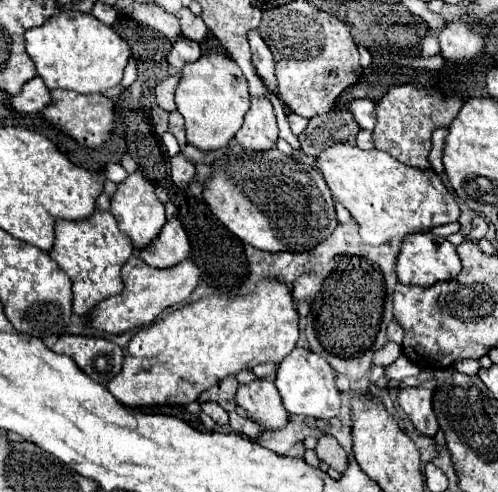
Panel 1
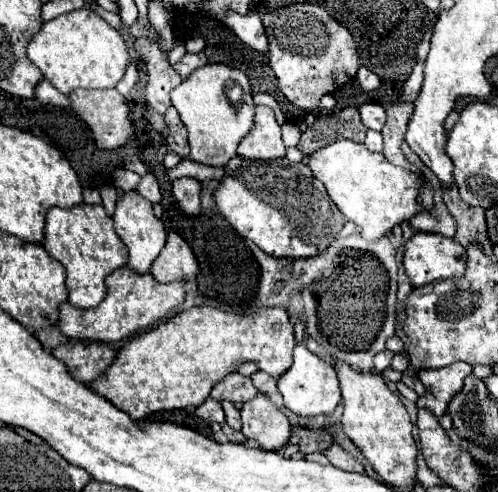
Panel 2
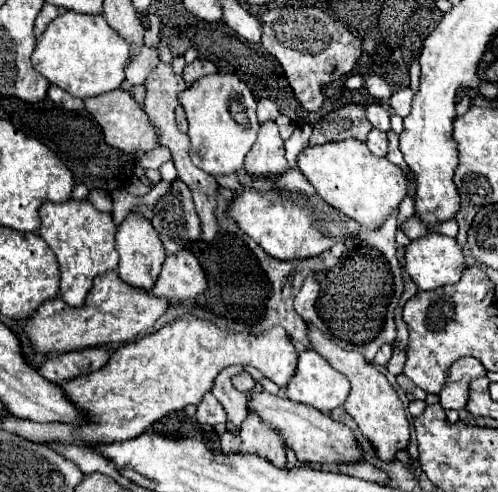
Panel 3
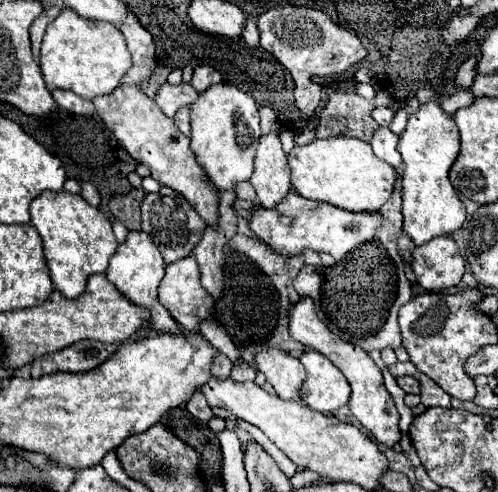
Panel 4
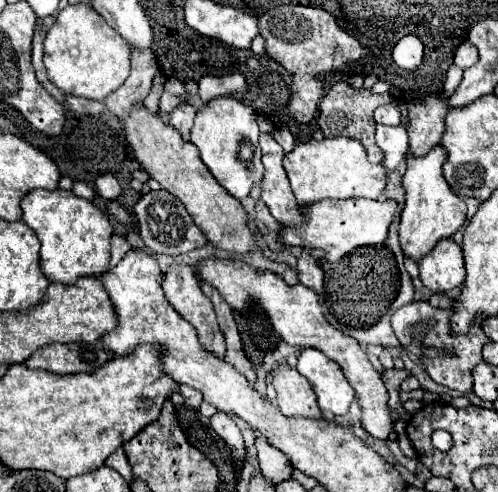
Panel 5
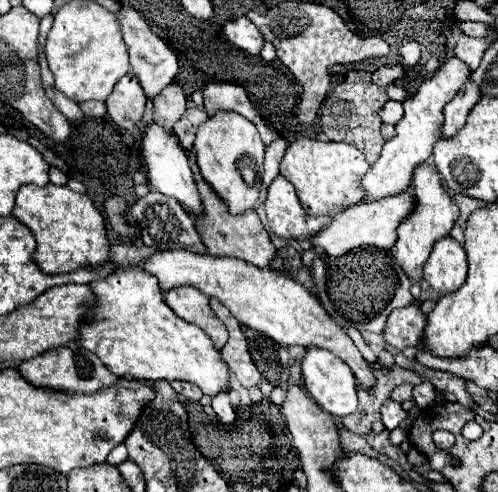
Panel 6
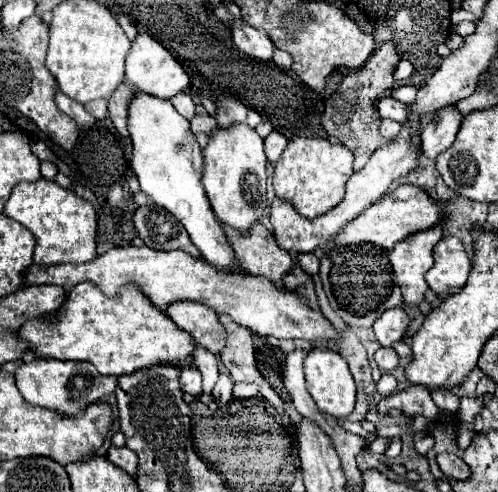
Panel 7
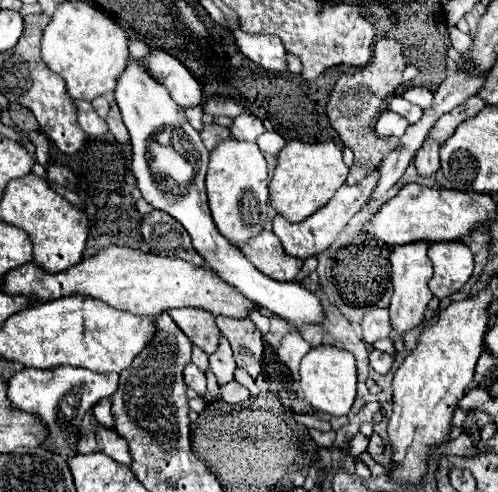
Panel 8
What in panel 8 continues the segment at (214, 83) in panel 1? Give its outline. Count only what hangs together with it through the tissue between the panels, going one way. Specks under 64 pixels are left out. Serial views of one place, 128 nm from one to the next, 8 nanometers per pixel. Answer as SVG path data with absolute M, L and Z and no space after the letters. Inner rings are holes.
M234 138L220 142L210 152L206 190L212 220L230 244L240 246L262 232L268 214L268 172L258 144L238 142Z

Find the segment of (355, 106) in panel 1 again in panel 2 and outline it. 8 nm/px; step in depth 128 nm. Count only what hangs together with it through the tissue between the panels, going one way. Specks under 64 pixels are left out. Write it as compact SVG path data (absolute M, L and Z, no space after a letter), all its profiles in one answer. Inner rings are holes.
M370 102L370 104L362 104L358 110L360 110L360 116L368 128L382 130L382 126L386 124L386 110L382 104Z

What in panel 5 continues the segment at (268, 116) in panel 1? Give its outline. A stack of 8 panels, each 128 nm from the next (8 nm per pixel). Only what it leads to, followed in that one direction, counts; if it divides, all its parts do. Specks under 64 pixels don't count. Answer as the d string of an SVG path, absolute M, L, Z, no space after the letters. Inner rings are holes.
M260 134L260 148L262 148L262 164L266 168L264 178L262 178L260 200L268 206L270 214L276 218L280 226L302 224L304 212L294 200L290 180L284 172L282 148L276 144L272 134Z

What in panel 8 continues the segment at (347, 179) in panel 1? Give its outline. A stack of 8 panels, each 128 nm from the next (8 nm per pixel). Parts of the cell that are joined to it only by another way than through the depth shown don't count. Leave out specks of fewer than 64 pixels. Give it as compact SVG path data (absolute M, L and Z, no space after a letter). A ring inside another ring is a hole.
M288 142L278 154L278 164L270 180L270 206L286 220L302 222L334 196L334 192L346 182L346 174L348 166L342 162L342 150L334 142Z

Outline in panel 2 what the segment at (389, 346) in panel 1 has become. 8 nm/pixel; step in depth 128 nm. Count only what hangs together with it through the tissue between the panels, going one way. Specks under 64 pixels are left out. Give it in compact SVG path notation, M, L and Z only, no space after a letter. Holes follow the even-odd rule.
M382 350L380 354L376 354L374 356L374 366L376 366L376 370L378 370L378 374L382 374L388 366L390 366L390 362L392 362L392 352L390 350Z

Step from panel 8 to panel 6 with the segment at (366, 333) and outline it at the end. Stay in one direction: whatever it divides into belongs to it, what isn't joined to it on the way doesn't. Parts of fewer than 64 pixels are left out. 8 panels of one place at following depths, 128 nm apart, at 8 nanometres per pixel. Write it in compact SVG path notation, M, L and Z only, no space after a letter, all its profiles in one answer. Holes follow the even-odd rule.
M406 306L392 310L388 316L386 328L382 332L386 344L394 346L396 350L404 350L406 346L420 344L420 332L424 330L426 316L422 314L420 306Z

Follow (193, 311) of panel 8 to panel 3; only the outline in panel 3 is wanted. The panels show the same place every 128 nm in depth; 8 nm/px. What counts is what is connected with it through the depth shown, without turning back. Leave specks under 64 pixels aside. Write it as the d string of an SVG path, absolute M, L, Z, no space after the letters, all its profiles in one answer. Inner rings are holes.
M188 250L178 252L176 256L166 256L162 272L158 276L152 294L164 298L172 304L190 304L208 290L204 280L204 270L196 256ZM228 366L224 368L216 380L214 380L214 388L212 388L212 394L218 398L218 402L224 406L226 414L228 414L228 420L236 426L240 426L244 422L244 418L248 416L248 410L246 410L246 396L240 394L230 378L234 374L238 374L242 370L242 366Z

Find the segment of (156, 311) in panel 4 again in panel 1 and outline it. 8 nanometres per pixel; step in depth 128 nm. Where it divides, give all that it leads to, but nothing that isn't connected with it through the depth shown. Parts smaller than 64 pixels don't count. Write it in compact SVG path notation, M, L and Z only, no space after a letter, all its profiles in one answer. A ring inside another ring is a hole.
M138 172L130 174L122 184L118 184L116 194L112 196L112 206L110 212L114 214L118 228L130 236L136 252L146 250L148 246L152 246L152 242L156 240L156 236L160 234L160 228L166 224L166 216L164 216L164 204L156 198L154 194L154 186Z

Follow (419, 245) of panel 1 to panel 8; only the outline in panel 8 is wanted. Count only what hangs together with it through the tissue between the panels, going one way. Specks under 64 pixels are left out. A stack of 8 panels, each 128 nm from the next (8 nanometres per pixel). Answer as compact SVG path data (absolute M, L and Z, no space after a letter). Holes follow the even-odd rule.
M432 242L428 258L434 264L430 290L440 300L460 292L472 276L474 256L464 242Z

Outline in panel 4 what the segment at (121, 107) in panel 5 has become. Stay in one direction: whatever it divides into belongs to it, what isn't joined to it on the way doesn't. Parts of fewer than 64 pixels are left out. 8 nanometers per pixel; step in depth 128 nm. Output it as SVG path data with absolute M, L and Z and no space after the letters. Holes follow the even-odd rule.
M136 16L132 20L128 20L128 24L124 24L124 28L120 28L120 32L126 38L126 44L132 54L132 62L134 62L134 66L122 78L122 84L142 84L152 76L152 72L156 68L152 34L140 26Z

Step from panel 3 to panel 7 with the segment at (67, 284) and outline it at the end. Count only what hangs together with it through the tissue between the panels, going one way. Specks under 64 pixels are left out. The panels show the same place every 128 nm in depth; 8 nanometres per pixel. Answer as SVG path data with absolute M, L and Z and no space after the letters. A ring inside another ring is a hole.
M40 178L36 182L16 184L4 206L4 214L34 234L36 264L82 264L96 258L96 212L92 204L76 196L72 190L60 188L54 180Z

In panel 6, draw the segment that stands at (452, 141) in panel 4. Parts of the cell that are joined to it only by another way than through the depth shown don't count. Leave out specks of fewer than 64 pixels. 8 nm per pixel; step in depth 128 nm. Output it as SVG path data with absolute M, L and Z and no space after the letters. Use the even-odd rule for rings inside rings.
M420 164L416 168L414 178L412 178L412 188L414 188L414 196L416 196L416 210L398 228L394 258L400 264L402 272L410 278L410 282L418 284L422 280L422 266L428 260L434 242L448 236L448 232L452 230L454 220L458 218L458 206L442 188L436 168L432 168L428 164Z

